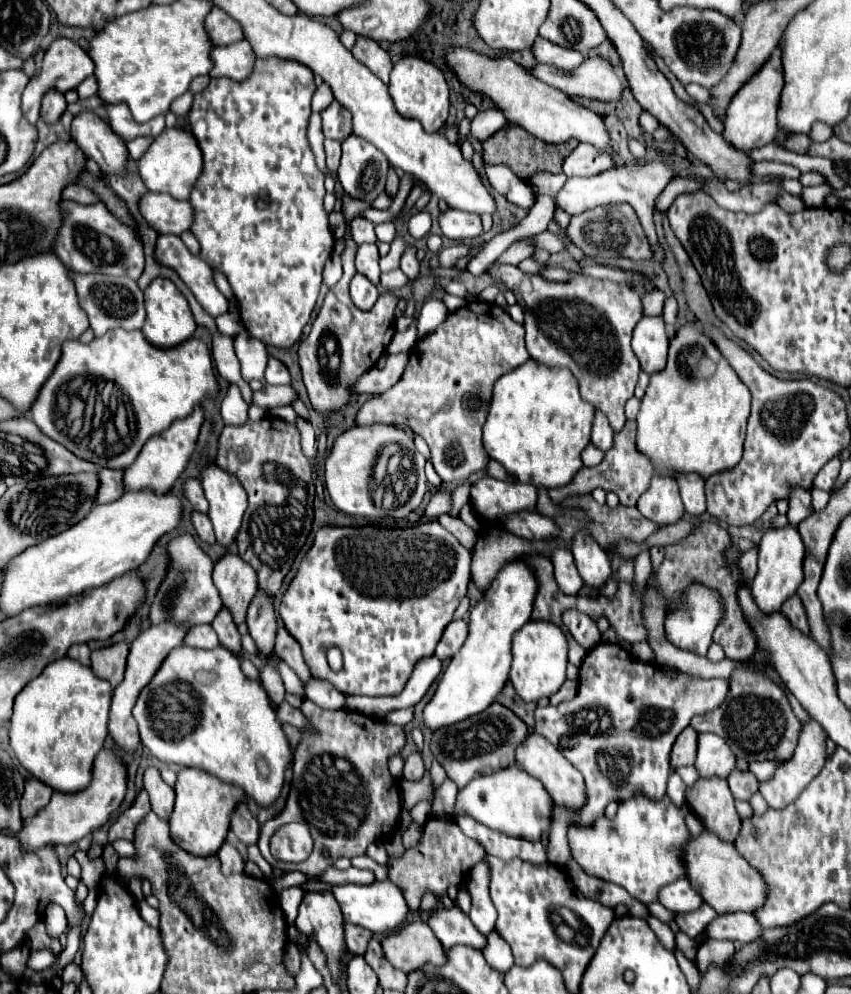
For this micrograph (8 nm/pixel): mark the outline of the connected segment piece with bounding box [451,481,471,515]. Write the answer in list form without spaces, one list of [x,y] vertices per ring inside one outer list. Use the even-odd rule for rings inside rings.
[[[467,481],[453,491],[453,511],[451,511],[451,515],[457,515],[461,511],[461,507],[469,501],[469,487],[471,487],[471,483]]]

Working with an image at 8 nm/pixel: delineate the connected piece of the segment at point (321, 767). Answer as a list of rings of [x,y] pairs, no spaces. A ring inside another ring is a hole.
[[[305,699],[299,709],[319,729],[319,735],[303,733],[303,739],[295,749],[293,781],[287,805],[279,817],[261,827],[259,849],[271,867],[279,867],[281,871],[299,869],[307,879],[315,879],[339,857],[351,859],[365,855],[367,845],[373,843],[383,829],[385,833],[395,829],[401,813],[401,797],[399,785],[387,769],[387,759],[401,751],[405,745],[405,733],[399,725],[387,725],[381,719],[375,721],[349,709],[323,709],[309,699]],[[293,821],[307,823],[311,827],[315,847],[311,857],[303,863],[279,863],[269,853],[269,839],[281,825]],[[323,847],[329,849],[329,857],[321,855]]]

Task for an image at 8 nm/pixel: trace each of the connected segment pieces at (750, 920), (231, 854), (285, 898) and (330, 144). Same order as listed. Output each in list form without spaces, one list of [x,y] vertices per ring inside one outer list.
[[[729,913],[729,915],[719,915],[715,921],[711,921],[705,933],[709,939],[731,939],[731,941],[751,943],[761,939],[763,927],[757,921],[757,917],[751,913]]]
[[[223,843],[223,847],[217,851],[217,857],[219,857],[219,861],[223,863],[229,863],[229,873],[225,873],[225,869],[227,867],[221,867],[221,871],[223,871],[223,875],[235,875],[235,873],[243,873],[243,865],[245,865],[245,861],[241,859],[241,855],[239,855],[239,851],[233,847],[233,845],[229,845],[229,843]]]
[[[289,887],[281,893],[281,909],[285,911],[287,915],[287,923],[293,923],[295,921],[295,913],[297,913],[297,907],[299,907],[299,901],[303,897],[303,889],[301,887]]]
[[[325,139],[325,153],[327,153],[327,167],[331,171],[337,171],[339,167],[339,157],[341,157],[341,143]]]

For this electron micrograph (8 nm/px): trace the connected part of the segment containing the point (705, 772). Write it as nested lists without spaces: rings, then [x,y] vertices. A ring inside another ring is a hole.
[[[711,733],[699,735],[699,749],[695,759],[695,769],[699,777],[723,777],[727,779],[729,773],[737,767],[735,755],[731,753],[729,745]]]

